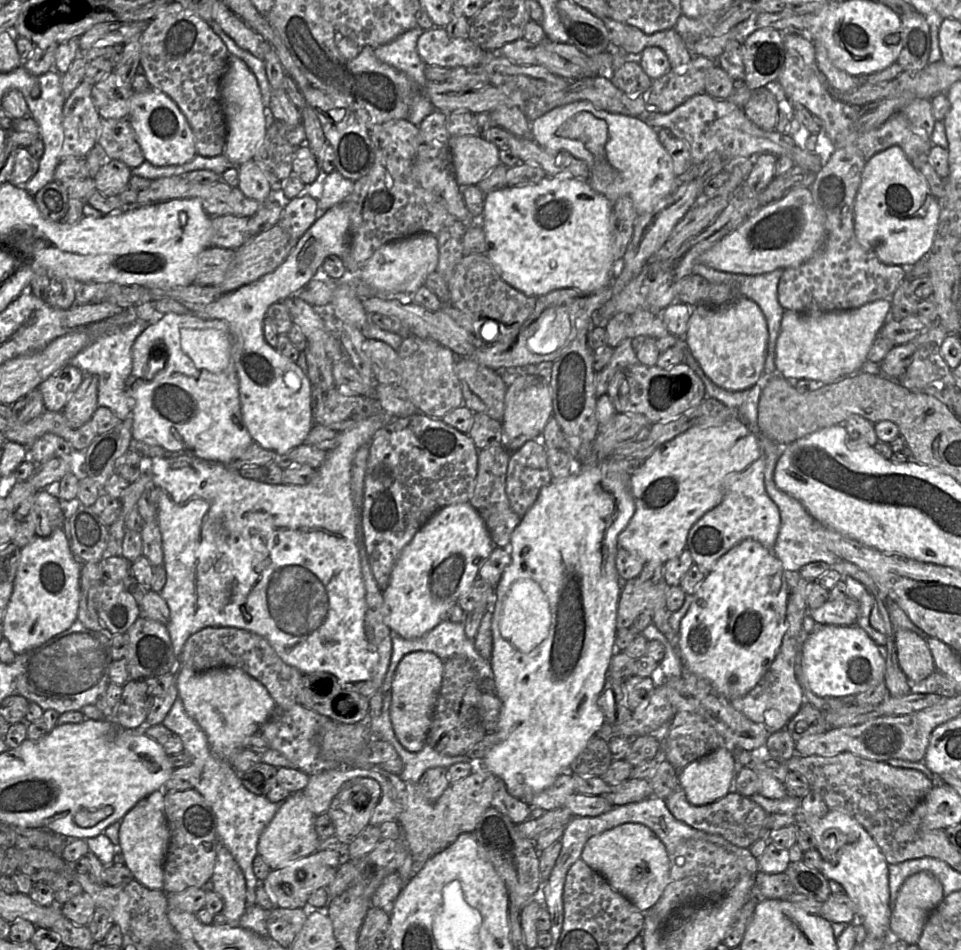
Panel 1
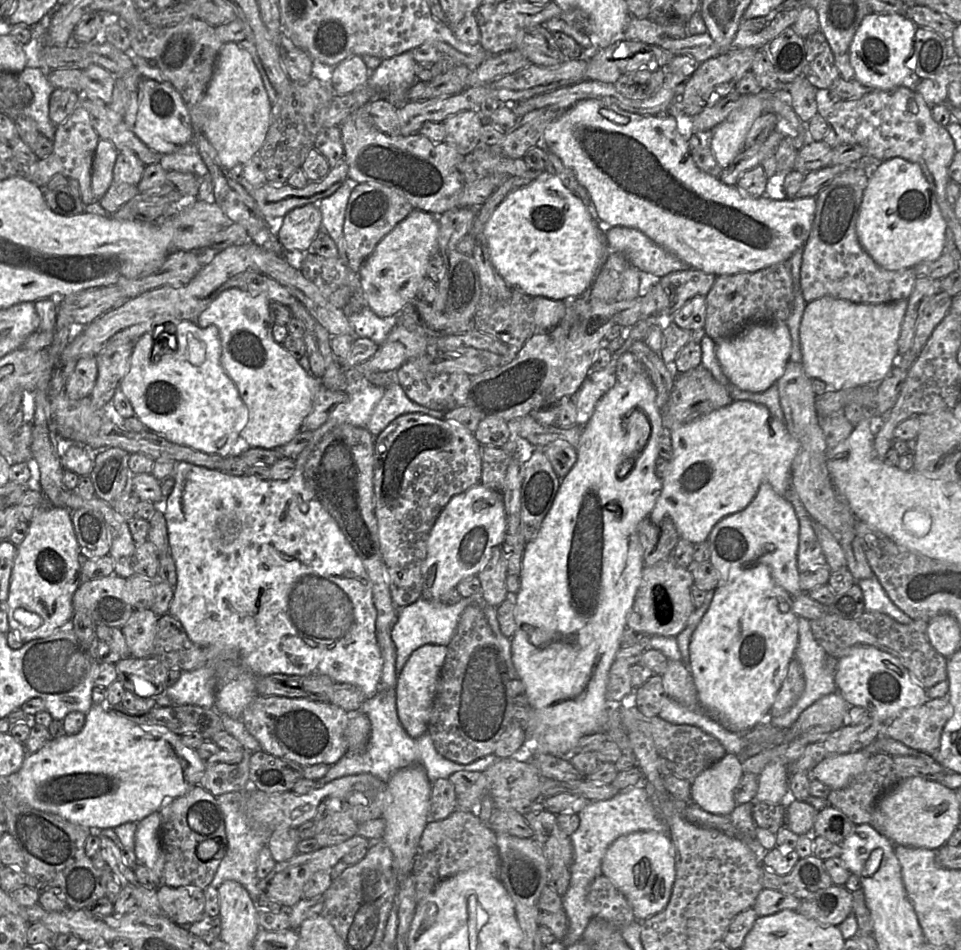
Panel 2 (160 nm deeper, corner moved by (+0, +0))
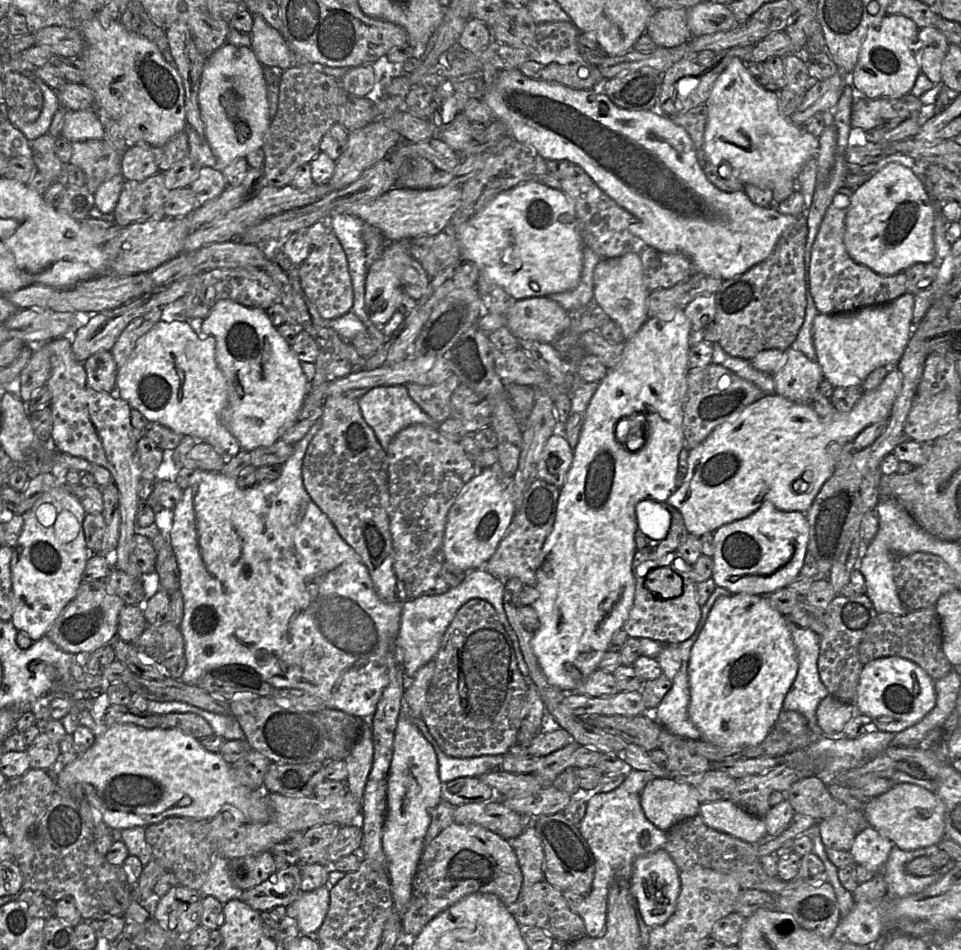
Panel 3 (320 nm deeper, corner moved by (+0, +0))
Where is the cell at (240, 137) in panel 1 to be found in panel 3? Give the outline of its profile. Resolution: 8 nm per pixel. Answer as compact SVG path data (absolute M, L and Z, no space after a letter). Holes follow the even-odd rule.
M226 43L207 56L202 70L198 101L205 139L223 171L234 160L263 148L264 137L272 119L267 97L264 66L251 47Z

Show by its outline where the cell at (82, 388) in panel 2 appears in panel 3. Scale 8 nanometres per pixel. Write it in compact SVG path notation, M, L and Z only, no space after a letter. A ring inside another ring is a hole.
M98 351L84 361L88 385L98 392L114 394L118 366L110 351Z

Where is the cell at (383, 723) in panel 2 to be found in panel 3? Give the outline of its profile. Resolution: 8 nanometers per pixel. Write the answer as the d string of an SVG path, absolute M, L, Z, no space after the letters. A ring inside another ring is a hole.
M412 718L412 721L435 750L439 767L439 779L443 784L456 778L479 777L500 769L503 755L482 755L470 758L448 756L440 749L422 718Z

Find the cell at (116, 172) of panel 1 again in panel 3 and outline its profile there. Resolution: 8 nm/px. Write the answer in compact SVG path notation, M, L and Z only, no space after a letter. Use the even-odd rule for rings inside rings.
M138 142L122 156L122 176L125 180L142 182L159 172L151 146Z

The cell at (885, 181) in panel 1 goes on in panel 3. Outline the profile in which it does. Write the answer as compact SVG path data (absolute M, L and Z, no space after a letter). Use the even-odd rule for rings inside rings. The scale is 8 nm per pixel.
M889 162L872 177L854 190L845 217L844 245L849 256L880 275L904 272L915 263L929 263L935 257L933 241L933 209L928 193L907 166L899 162Z

